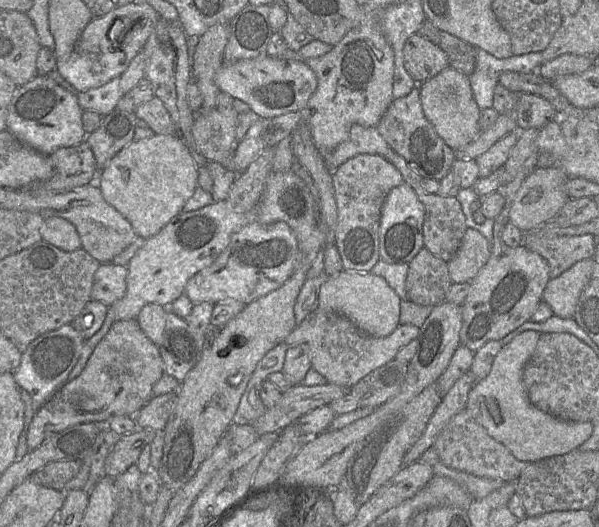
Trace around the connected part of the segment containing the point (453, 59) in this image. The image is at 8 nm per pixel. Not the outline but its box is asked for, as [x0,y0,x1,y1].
[418,19,476,76]

